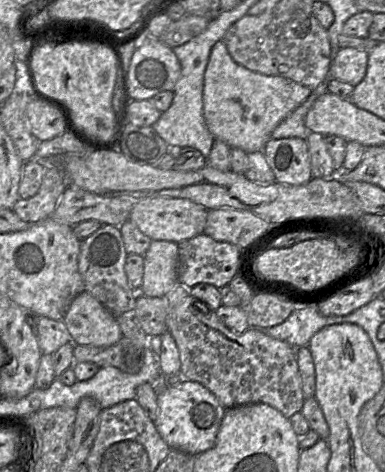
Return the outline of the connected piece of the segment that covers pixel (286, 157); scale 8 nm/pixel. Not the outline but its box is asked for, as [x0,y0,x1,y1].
[263,137,313,185]

